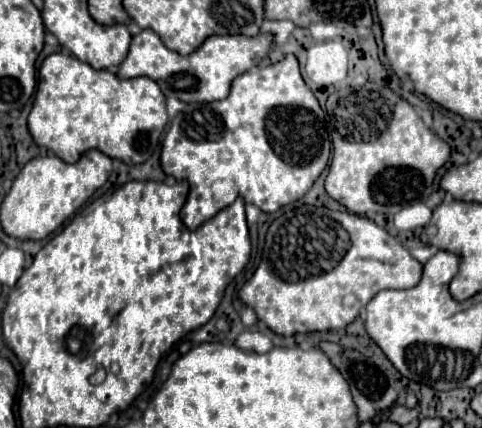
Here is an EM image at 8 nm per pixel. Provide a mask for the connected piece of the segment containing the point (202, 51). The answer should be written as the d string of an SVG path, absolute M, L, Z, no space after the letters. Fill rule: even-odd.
M140 30L134 34L130 52L126 60L120 64L118 76L120 78L138 78L138 76L148 76L158 86L166 96L174 96L182 102L214 102L214 100L224 100L230 92L232 80L258 66L258 62L268 54L272 46L272 34L260 32L258 36L208 36L202 46L188 54L176 54L174 50L168 50L162 40L152 32L152 30Z

